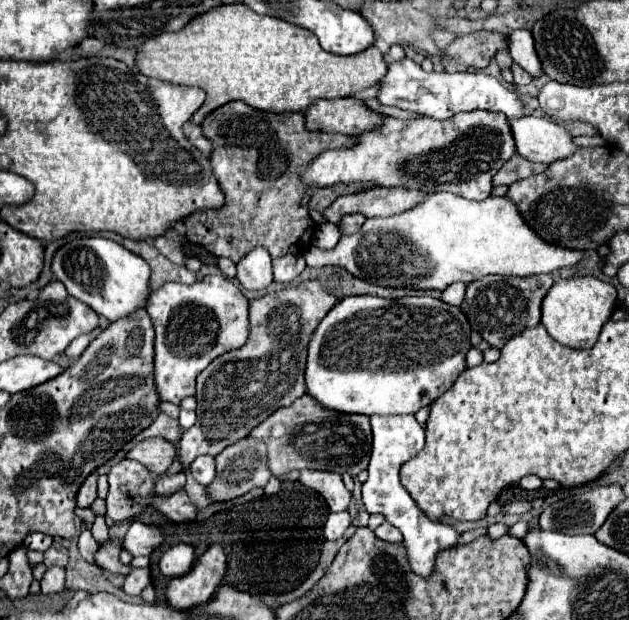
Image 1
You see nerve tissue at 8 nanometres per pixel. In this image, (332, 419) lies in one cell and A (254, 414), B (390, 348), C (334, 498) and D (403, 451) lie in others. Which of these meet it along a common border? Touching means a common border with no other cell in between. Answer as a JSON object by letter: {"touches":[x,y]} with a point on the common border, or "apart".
{"A":{"touches":[275,411]},"B":{"touches":[333,409]},"C":{"touches":[321,470]},"D":{"touches":[371,442]}}

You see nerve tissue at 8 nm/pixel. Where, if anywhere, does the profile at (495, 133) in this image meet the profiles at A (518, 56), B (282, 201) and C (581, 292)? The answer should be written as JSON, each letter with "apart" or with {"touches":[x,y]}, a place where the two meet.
{"A":"apart","B":{"touches":[322,152]},"C":"apart"}

